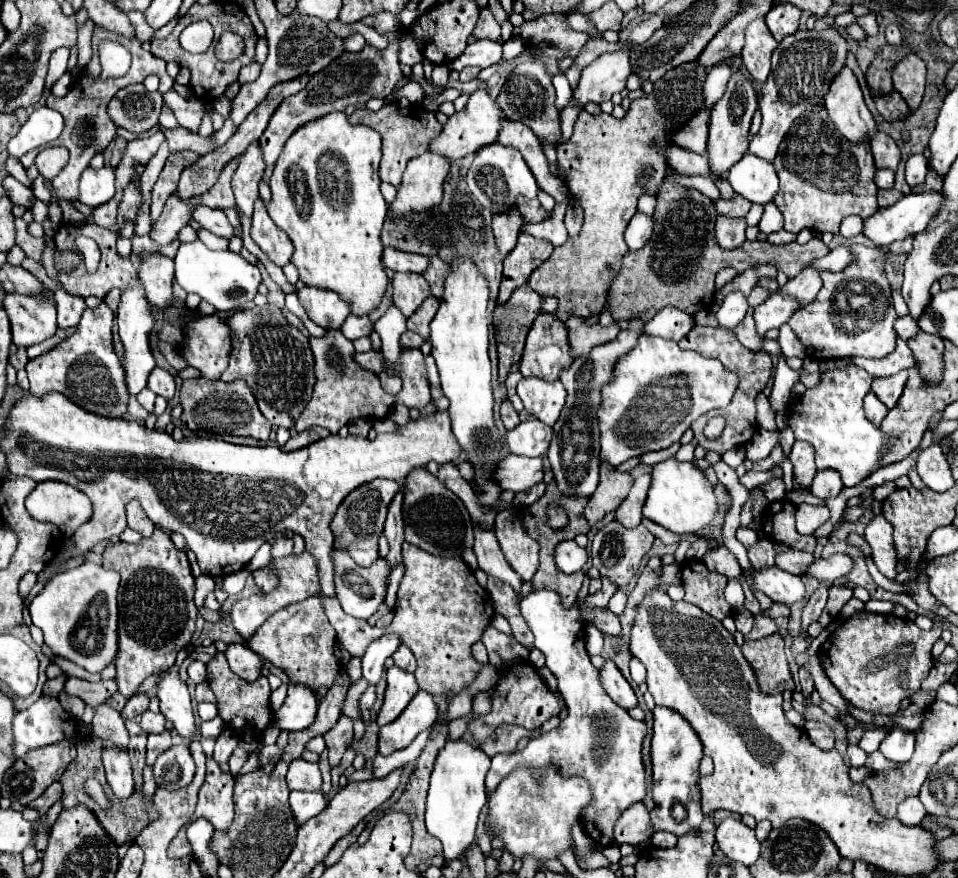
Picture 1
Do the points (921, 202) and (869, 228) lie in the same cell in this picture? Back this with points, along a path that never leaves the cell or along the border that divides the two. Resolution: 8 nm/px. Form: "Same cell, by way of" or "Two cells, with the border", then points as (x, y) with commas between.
Same cell, by way of (885, 235)

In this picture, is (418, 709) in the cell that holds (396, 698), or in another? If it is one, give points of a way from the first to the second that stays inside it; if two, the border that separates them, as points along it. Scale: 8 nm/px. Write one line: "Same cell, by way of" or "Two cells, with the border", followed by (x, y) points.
Two cells, with the border (381, 728), (393, 723), (394, 719), (397, 719), (402, 714), (402, 711), (406, 709), (409, 702), (420, 690)

